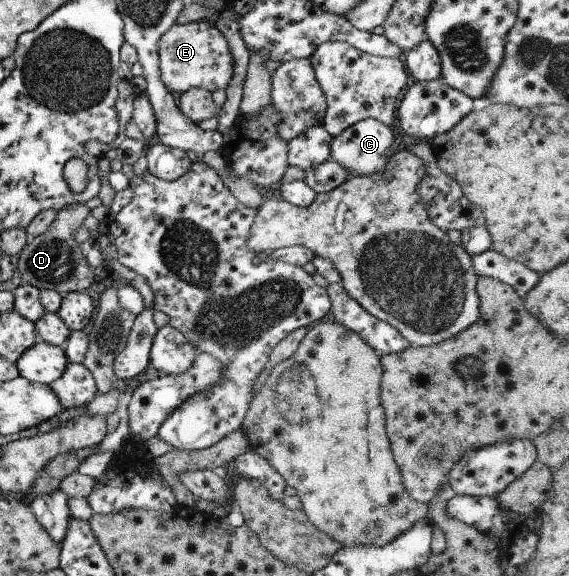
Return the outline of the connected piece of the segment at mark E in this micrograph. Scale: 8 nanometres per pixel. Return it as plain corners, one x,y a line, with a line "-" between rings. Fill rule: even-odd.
206,19
202,21
186,22
185,24
174,23
168,31
160,35
158,39
158,71
160,71
160,81
168,91
172,93
184,93
187,89
200,87
212,92
216,89
225,91
232,79
232,55
228,49
228,43
220,30

